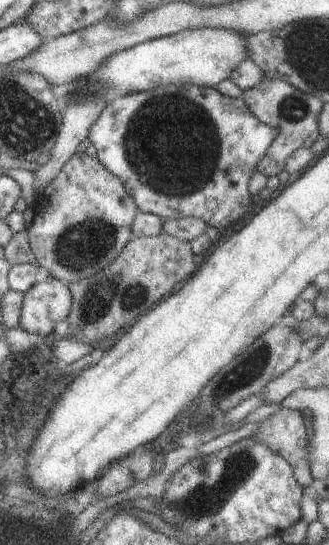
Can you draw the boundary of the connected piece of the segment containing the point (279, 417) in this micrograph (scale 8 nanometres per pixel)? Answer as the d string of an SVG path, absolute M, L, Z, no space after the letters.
M289 408L277 410L275 414L259 422L259 428L253 438L255 442L261 442L271 452L279 454L289 462L299 486L307 488L313 482L307 460L309 440L299 410L289 410Z

